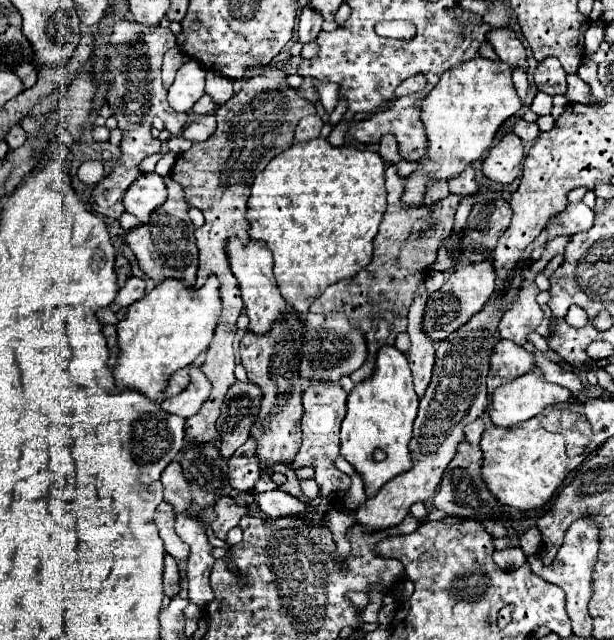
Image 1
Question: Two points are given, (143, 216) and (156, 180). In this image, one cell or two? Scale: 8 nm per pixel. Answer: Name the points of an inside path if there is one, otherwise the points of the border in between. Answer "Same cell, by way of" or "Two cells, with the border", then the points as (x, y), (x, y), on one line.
Same cell, by way of (148, 198)

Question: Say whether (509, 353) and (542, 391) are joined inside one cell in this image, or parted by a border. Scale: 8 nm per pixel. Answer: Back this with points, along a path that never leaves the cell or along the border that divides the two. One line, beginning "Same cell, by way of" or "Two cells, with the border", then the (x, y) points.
Two cells, with the border (489, 395), (493, 394), (497, 387), (507, 383), (507, 381), (521, 377), (521, 375), (525, 375), (525, 373), (536, 368)

